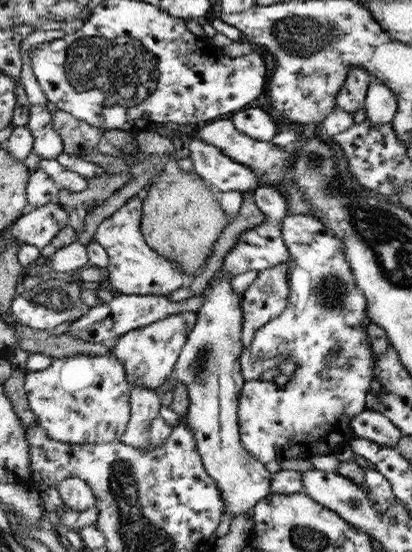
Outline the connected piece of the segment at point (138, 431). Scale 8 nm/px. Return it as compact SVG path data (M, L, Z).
M143 386L129 387L130 420L125 433L120 438L123 444L133 445L133 448L147 450L149 448L149 428L151 422L159 416L161 398L155 391Z

